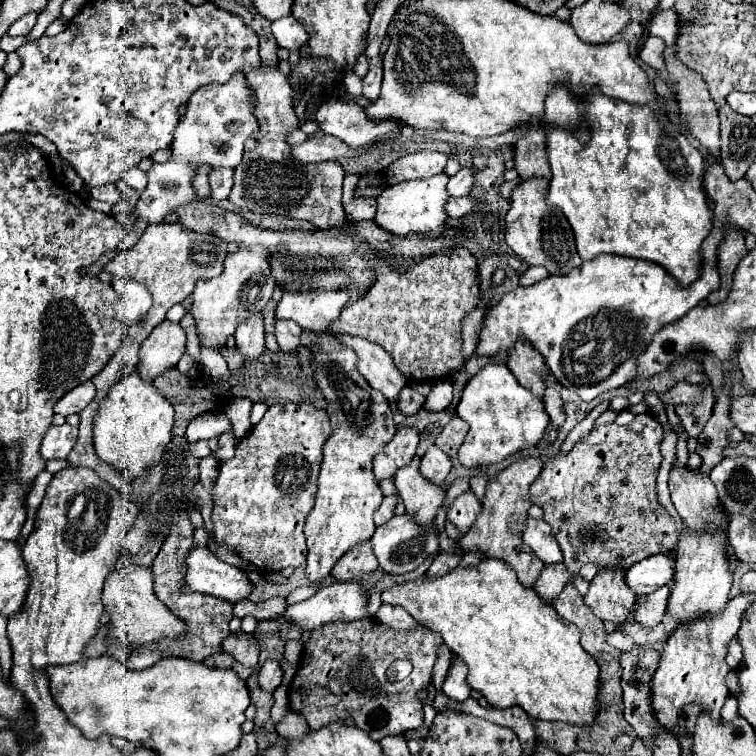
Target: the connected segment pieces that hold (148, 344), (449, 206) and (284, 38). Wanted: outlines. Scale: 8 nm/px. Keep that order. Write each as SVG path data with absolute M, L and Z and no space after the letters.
M163 320L143 340L139 350L137 372L143 380L153 382L165 370L173 368L185 354L185 332L179 324Z
M461 196L461 198L449 198L445 204L445 212L449 218L465 218L471 212L477 212L475 208L481 206L479 202L475 202L469 196Z
M291 14L271 22L271 30L273 36L277 38L277 44L289 52L299 50L309 40L309 32L305 30L305 26L299 20L295 20Z

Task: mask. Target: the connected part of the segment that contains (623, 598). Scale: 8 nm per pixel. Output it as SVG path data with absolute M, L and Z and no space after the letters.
M601 570L583 596L585 604L603 622L623 624L637 600L633 590L625 586L625 570Z

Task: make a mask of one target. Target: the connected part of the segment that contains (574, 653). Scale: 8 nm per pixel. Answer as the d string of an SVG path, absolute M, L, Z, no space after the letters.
M485 558L473 568L455 568L439 578L421 576L415 582L385 590L381 600L383 604L403 606L409 614L413 614L413 618L439 632L451 652L469 666L469 686L481 692L493 708L503 710L509 706L521 706L535 720L567 722L575 726L593 724L599 712L599 664L581 648L579 628L561 618L551 604L537 596L535 590L523 588L515 570L503 560Z

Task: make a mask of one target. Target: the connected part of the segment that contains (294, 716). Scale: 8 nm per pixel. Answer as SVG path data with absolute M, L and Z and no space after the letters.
M289 712L279 724L277 724L277 732L289 740L301 740L307 734L307 726L305 726L305 718L301 718L301 714L297 712Z

